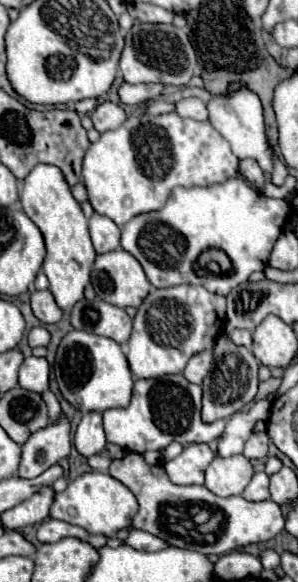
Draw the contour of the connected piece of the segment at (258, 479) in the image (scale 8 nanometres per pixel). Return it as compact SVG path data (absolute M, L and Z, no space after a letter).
M255 472L241 496L245 500L267 500L269 498L269 476L265 472Z

